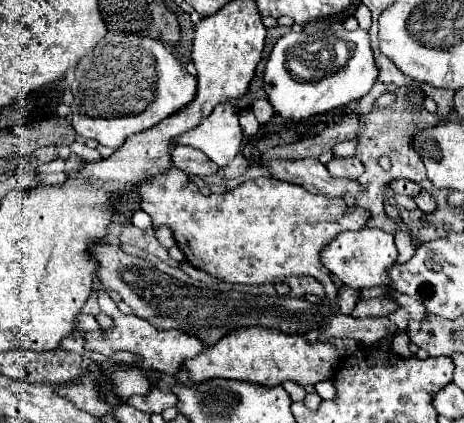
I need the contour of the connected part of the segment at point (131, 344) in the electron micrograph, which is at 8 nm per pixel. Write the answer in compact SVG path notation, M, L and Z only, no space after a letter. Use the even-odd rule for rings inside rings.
M100 290L98 292L98 303L100 303L100 309L113 316L115 324L113 328L109 330L95 330L95 332L89 332L87 334L87 348L89 350L95 350L95 352L105 352L107 348L111 350L129 350L133 354L137 354L141 358L141 366L145 368L155 368L159 372L165 372L169 376L173 376L177 372L177 368L183 364L183 360L187 358L193 358L197 356L201 350L203 350L203 344L199 344L199 340L195 340L193 336L187 336L179 330L157 330L155 326L151 326L147 320L143 318L137 318L133 314L121 314L115 306L115 302L111 300L109 292Z

